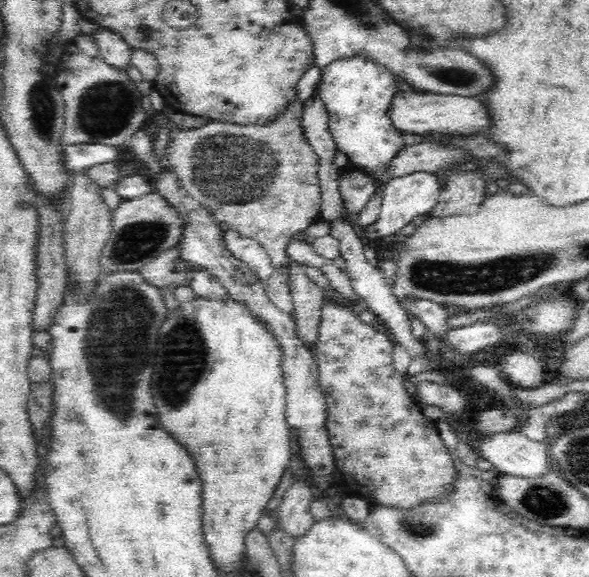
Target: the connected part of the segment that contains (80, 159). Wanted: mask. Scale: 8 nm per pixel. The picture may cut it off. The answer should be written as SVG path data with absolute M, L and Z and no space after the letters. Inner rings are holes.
M70 144L63 151L64 166L68 172L72 169L86 171L91 166L114 162L120 158L120 150L104 144Z

